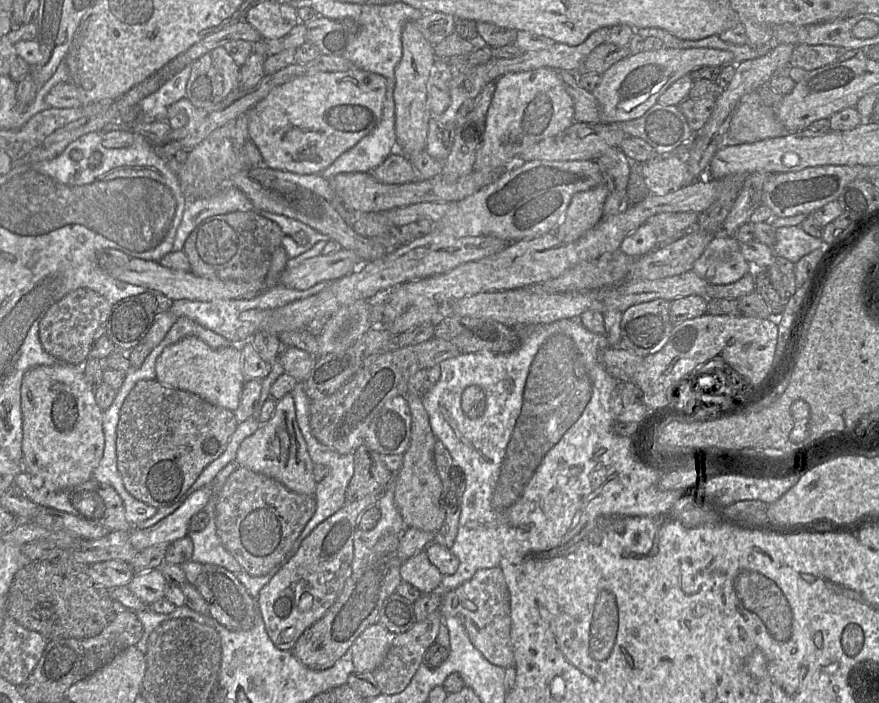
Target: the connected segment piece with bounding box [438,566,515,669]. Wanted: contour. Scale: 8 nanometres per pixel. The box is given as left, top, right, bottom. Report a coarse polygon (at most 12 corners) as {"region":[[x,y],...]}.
{"region":[[499,566],[443,594],[491,663],[515,667],[510,595]]}

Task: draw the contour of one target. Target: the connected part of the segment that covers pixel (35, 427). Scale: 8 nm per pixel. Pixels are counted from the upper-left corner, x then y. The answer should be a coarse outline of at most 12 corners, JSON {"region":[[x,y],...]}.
{"region":[[82,366],[23,376],[22,465],[35,487],[92,479],[103,411]]}

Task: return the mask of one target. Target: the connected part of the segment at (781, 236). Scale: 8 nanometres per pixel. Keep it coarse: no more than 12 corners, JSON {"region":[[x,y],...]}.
{"region":[[807,216],[772,217],[774,255],[795,264],[824,246],[800,227]]}

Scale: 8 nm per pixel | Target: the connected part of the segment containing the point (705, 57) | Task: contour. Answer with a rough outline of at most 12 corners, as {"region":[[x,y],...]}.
{"region":[[662,47],[629,55],[591,91],[601,122],[642,117],[680,77],[731,52]]}

